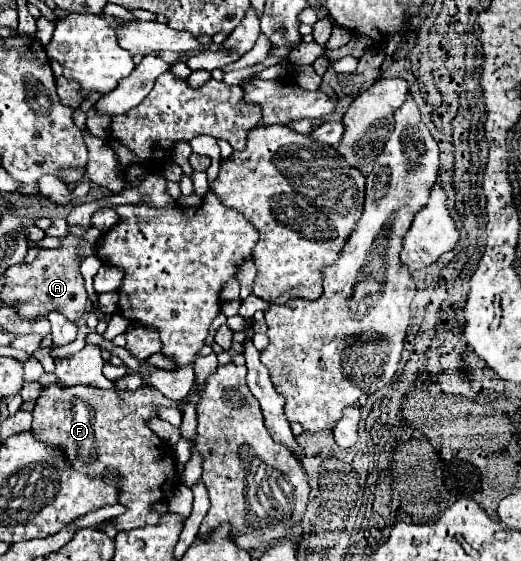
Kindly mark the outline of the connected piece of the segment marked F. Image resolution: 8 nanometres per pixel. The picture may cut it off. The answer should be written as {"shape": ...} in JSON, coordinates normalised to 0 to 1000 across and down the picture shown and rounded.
{"shape":[[[401,631],[401,635],[386,635],[374,645],[374,681],[370,692],[363,695],[363,702],[351,713],[324,713],[321,706],[313,706],[301,692],[294,688],[271,688],[259,699],[225,699],[225,695],[194,695],[182,688],[144,688],[144,692],[129,692],[129,695],[109,695],[109,684],[90,688],[90,695],[79,702],[79,709],[71,713],[71,724],[63,731],[63,759],[60,770],[67,774],[67,781],[75,781],[75,788],[94,791],[109,802],[121,802],[121,809],[129,813],[129,824],[136,827],[136,834],[175,848],[175,852],[205,852],[205,838],[221,834],[228,841],[225,848],[225,870],[228,870],[228,898],[240,902],[240,916],[228,916],[225,923],[213,923],[198,934],[198,948],[209,959],[221,959],[225,948],[232,945],[255,945],[255,941],[271,941],[282,934],[305,934],[309,916],[301,909],[294,909],[298,898],[317,895],[324,888],[324,881],[332,877],[332,870],[344,863],[344,841],[336,831],[336,813],[332,813],[332,799],[328,791],[313,788],[286,759],[282,752],[290,745],[305,742],[305,731],[313,724],[321,727],[340,727],[344,734],[355,731],[359,720],[378,724],[382,709],[390,702],[390,688],[397,670],[405,670],[405,663],[417,660],[417,631]]]}

